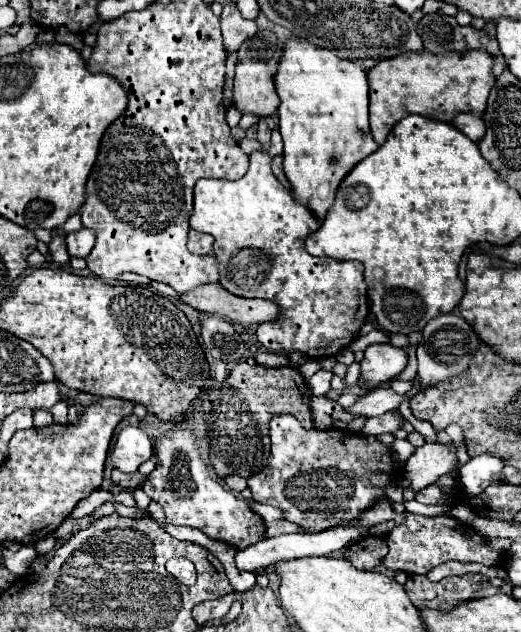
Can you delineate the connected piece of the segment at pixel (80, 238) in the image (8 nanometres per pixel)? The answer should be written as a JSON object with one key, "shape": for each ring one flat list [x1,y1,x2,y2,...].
{"shape":[[87,228,67,234,67,250,71,256,85,258,93,250,93,246,95,246,95,234]]}

